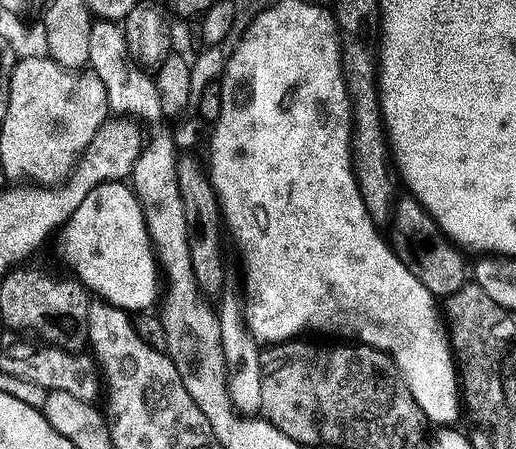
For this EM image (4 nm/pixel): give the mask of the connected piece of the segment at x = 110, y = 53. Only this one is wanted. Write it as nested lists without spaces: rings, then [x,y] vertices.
[[[96,22],[93,26],[93,42],[89,42],[89,58],[91,59],[90,71],[99,79],[99,83],[105,86],[105,90],[109,94],[109,106],[111,112],[119,118],[134,118],[136,121],[143,120],[160,120],[164,119],[163,107],[161,106],[161,94],[157,94],[157,86],[154,79],[144,69],[132,60],[127,43],[125,42],[125,34],[122,27],[115,22]]]

